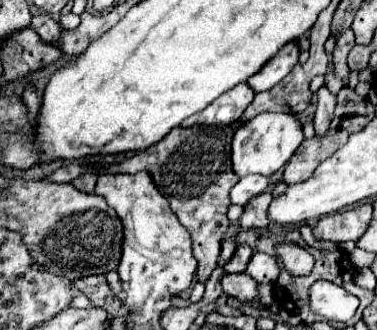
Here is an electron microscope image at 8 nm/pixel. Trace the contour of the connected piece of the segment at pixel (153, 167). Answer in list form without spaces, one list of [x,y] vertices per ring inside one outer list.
[[[216,127],[216,129],[174,129],[162,143],[156,143],[154,147],[148,147],[142,153],[136,153],[134,157],[114,163],[106,167],[106,173],[138,173],[148,171],[158,191],[168,199],[170,209],[176,213],[180,223],[188,229],[192,235],[192,247],[194,257],[198,261],[198,279],[204,283],[210,273],[214,271],[220,255],[220,243],[230,227],[230,221],[226,217],[228,213],[228,193],[230,187],[238,181],[238,177],[232,171],[230,161],[230,141],[232,141],[234,129],[232,127]]]

